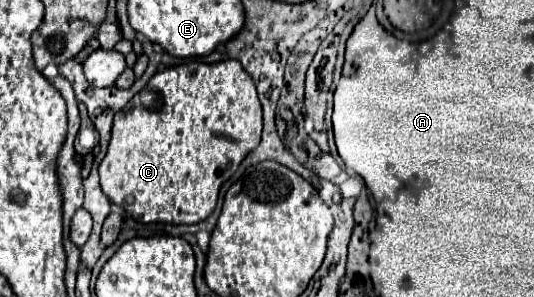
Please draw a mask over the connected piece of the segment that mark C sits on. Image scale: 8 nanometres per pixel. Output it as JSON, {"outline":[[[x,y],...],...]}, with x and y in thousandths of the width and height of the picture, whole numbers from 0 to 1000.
{"outline":[[[419,199],[408,212],[388,212],[373,205],[352,205],[335,219],[313,226],[301,246],[290,246],[279,279],[230,360],[230,374],[223,387],[215,387],[212,401],[212,434],[208,434],[208,475],[200,495],[200,522],[185,556],[185,596],[189,596],[189,636],[193,650],[223,697],[230,697],[253,744],[264,751],[373,751],[380,737],[388,737],[403,690],[406,690],[406,657],[410,657],[410,630],[418,623],[418,609],[425,609],[444,562],[451,556],[451,542],[459,535],[459,522],[478,502],[489,475],[489,434],[493,434],[493,401],[489,401],[489,347],[481,333],[481,306],[474,286],[470,253],[448,219],[444,199]]]}

